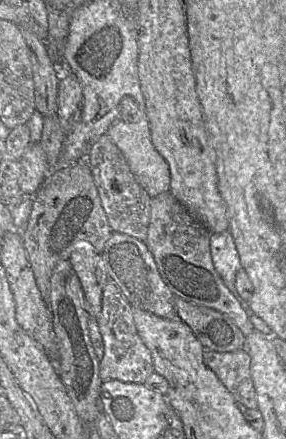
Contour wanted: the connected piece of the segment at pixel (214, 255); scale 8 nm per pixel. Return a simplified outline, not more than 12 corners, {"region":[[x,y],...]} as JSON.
{"region":[[229,231],[210,235],[214,269],[236,298],[241,266]]}

